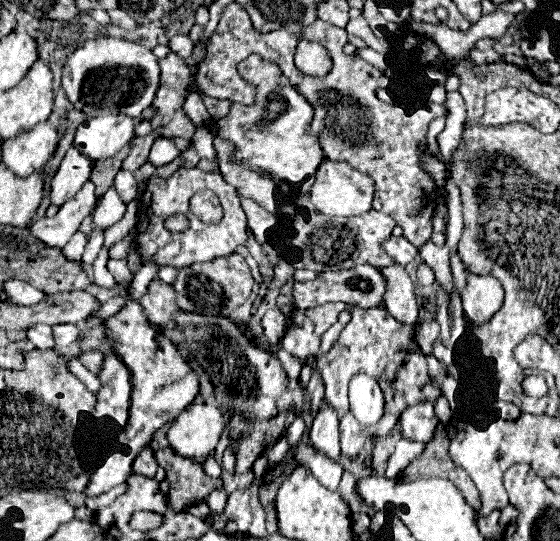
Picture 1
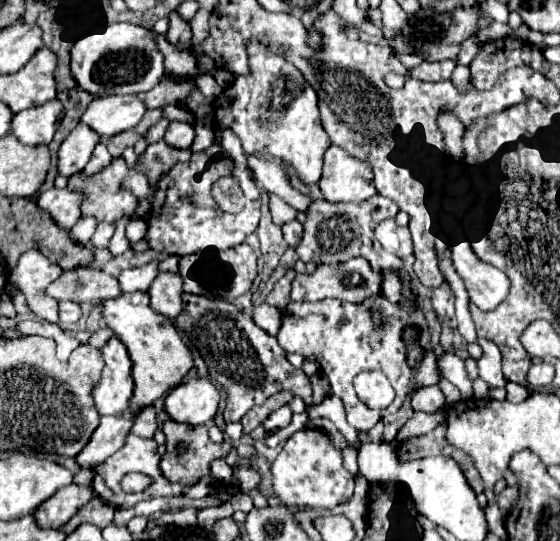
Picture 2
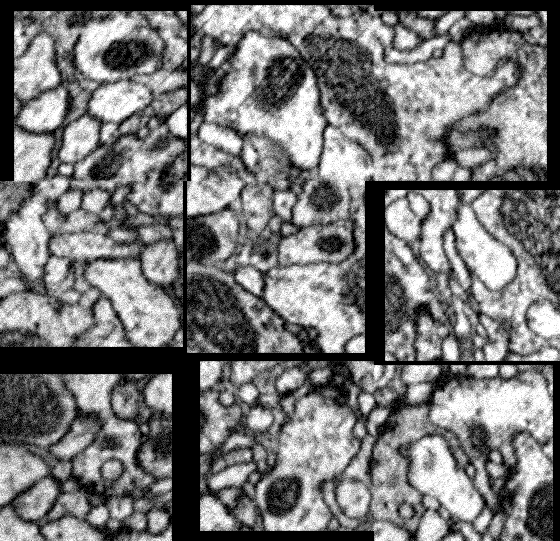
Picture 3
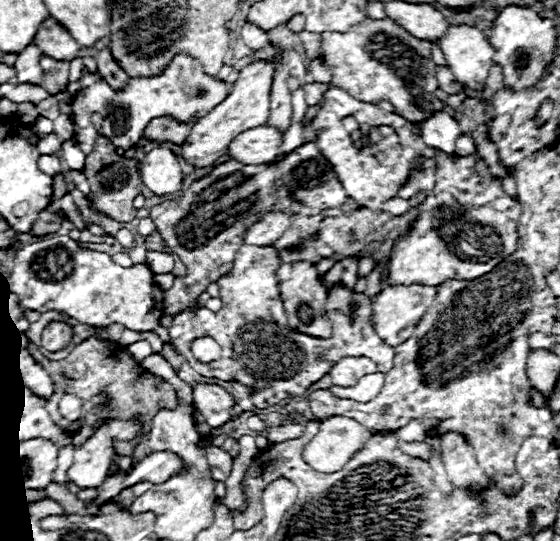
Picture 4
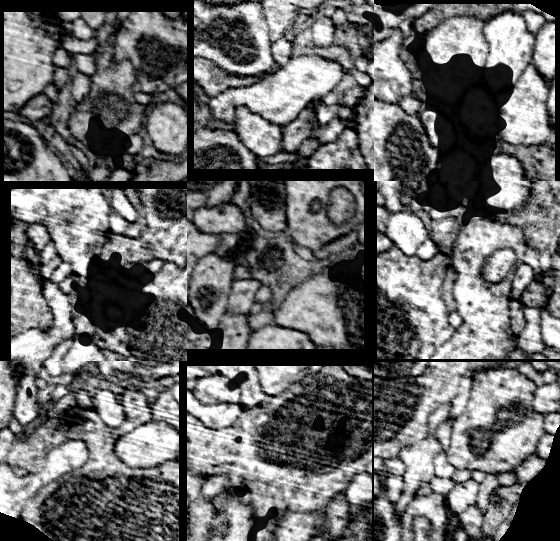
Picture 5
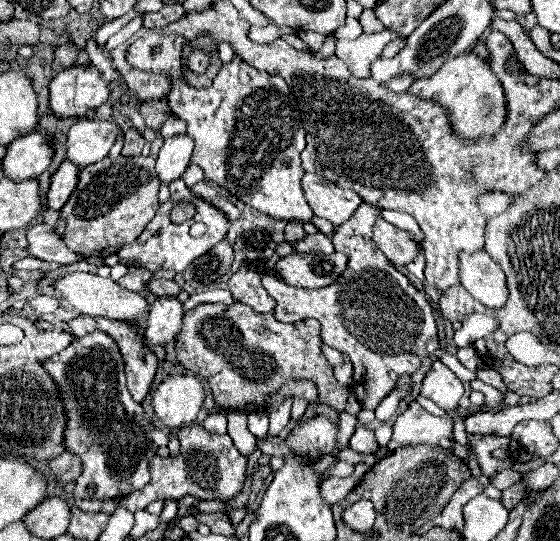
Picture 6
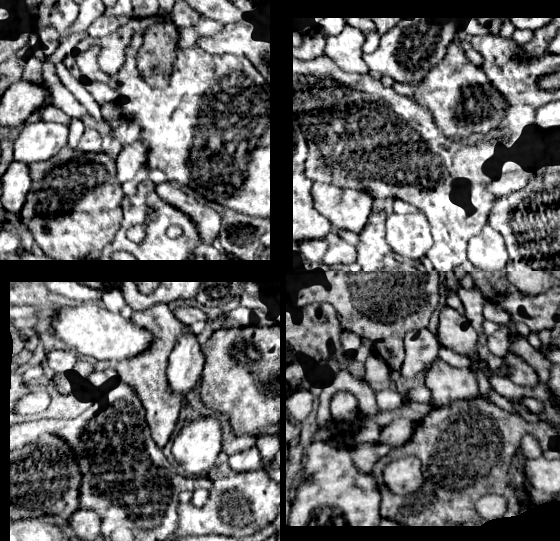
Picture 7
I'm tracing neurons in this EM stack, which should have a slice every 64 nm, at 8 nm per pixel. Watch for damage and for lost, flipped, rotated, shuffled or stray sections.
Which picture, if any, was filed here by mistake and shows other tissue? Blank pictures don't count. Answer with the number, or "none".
none

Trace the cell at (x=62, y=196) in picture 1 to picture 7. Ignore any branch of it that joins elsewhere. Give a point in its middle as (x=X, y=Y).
(x=16, y=183)

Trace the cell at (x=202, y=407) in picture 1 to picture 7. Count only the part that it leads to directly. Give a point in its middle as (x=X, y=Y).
(x=197, y=447)

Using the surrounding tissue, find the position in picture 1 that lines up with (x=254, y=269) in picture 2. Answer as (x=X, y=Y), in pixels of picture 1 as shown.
(x=247, y=278)

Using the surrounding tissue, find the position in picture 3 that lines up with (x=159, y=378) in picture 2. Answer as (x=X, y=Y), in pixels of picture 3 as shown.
(x=153, y=338)

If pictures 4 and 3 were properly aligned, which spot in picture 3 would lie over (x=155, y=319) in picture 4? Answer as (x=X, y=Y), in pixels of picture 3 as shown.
(x=350, y=394)

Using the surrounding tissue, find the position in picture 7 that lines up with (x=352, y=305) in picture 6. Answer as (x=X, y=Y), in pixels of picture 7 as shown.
(x=360, y=282)

